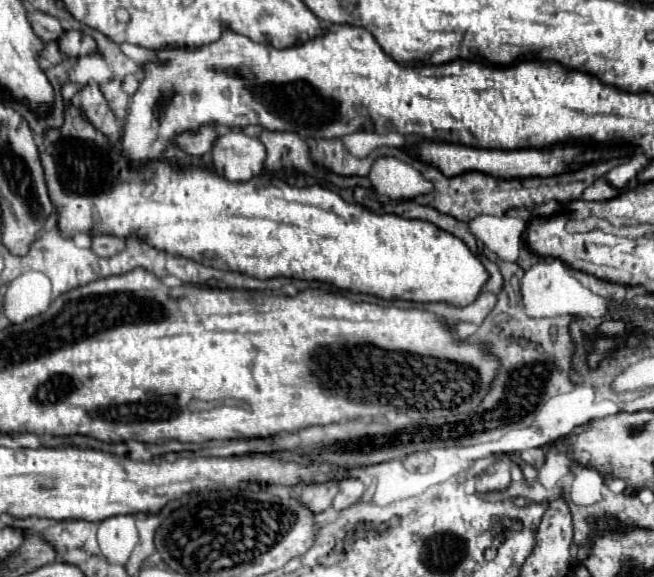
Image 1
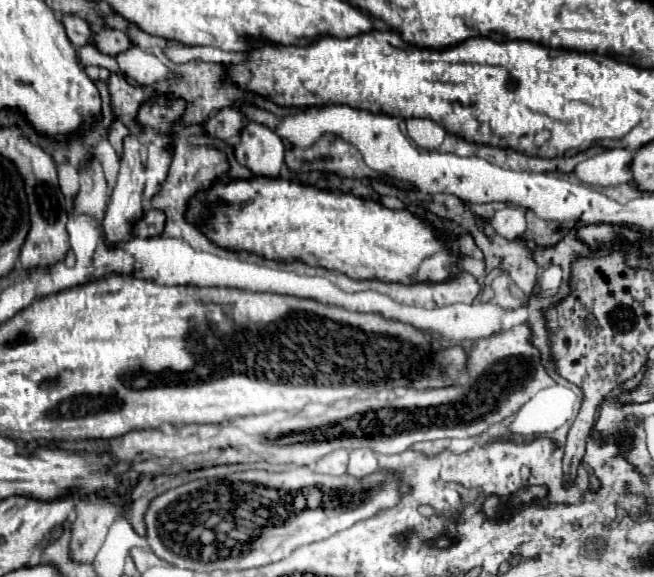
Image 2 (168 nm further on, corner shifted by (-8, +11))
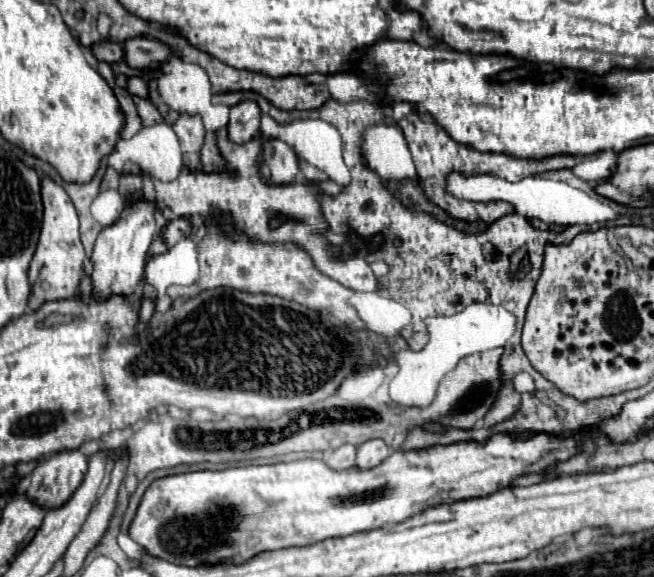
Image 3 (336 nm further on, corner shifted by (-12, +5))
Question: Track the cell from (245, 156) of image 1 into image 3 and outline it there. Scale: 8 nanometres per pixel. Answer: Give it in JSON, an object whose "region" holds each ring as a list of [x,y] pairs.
{"region":[[[276,138],[262,142],[260,162],[268,168],[268,178],[274,184],[290,184],[298,176],[298,158],[294,150]]]}

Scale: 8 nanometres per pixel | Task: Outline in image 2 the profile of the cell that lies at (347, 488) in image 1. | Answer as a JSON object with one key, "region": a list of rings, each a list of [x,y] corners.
{"region":[[[356,448],[350,452],[348,474],[356,476],[356,478],[364,478],[376,470],[378,470],[378,460],[376,460],[376,452],[372,448]]]}

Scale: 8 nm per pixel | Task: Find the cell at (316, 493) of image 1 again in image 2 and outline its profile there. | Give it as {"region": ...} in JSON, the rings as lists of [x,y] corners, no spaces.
{"region":[[[340,448],[340,450],[334,450],[334,452],[326,454],[324,458],[320,458],[316,462],[316,470],[324,472],[324,474],[332,474],[332,476],[342,476],[342,474],[346,474],[346,464],[348,464],[348,450]]]}

